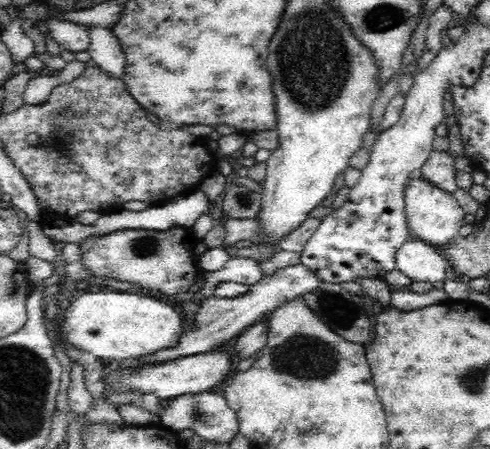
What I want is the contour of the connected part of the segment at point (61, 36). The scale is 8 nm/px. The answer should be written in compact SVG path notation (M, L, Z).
M48 19L46 24L51 38L57 42L61 51L71 50L77 53L88 50L90 36L87 27L57 19Z

